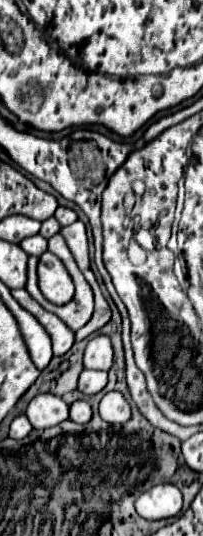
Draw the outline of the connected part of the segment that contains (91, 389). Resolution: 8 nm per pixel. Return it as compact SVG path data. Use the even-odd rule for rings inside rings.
M83 371L79 377L79 391L85 395L95 395L107 385L107 373L105 371Z

